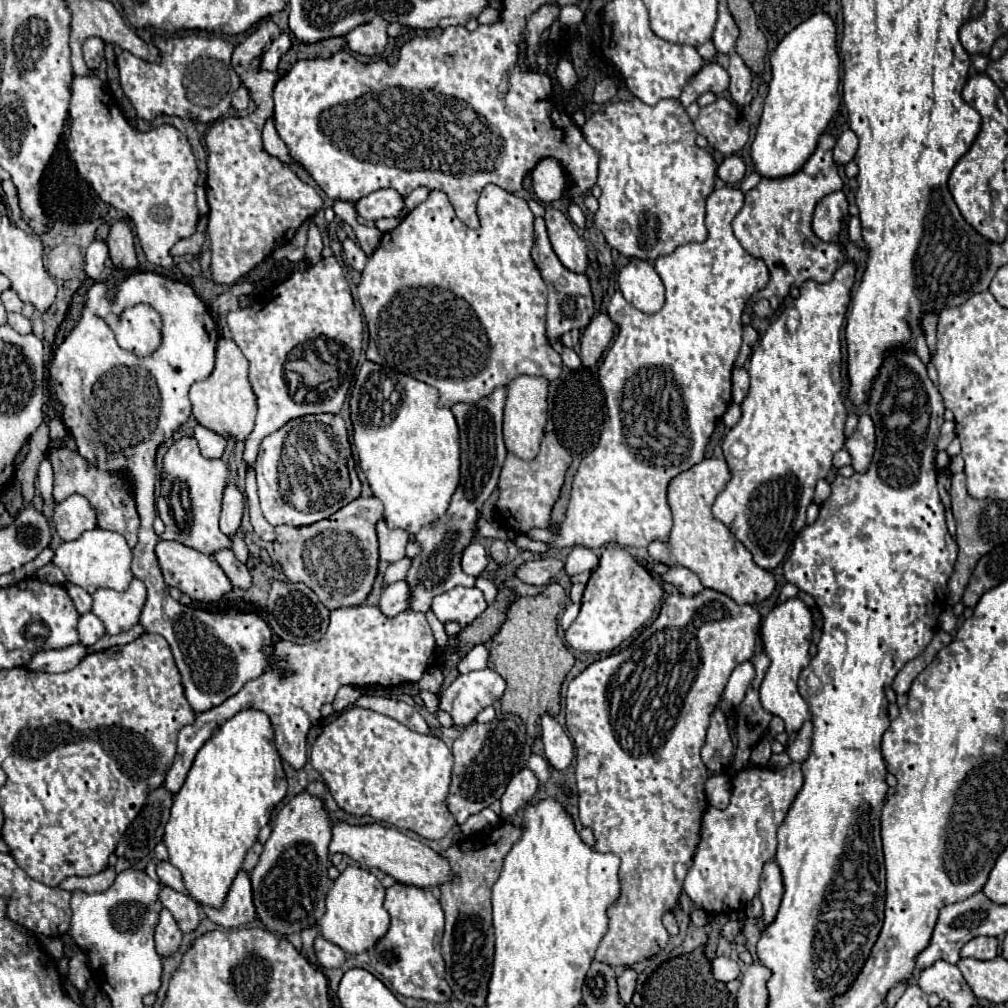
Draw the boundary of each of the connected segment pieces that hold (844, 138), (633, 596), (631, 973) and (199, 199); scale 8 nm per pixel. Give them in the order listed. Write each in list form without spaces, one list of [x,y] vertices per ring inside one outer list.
[[[845,130],[833,148],[833,158],[837,164],[847,164],[849,160],[853,160],[855,150],[857,150],[857,136],[853,130]]]
[[[607,546],[585,586],[579,616],[565,632],[567,646],[585,654],[613,652],[623,640],[627,640],[635,630],[643,628],[651,620],[663,594],[661,582],[653,578],[651,572],[627,552],[627,548]]]
[[[625,968],[625,972],[617,978],[619,994],[621,994],[621,1000],[625,1004],[631,1004],[631,996],[633,996],[633,990],[635,990],[635,982],[637,982],[637,972],[633,968]]]
[[[202,186],[196,187],[196,204],[199,210],[200,218],[209,212],[206,190]]]

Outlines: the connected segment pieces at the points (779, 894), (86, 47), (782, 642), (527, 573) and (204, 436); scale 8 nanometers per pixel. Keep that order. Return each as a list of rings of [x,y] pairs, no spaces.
[[[769,860],[763,866],[759,898],[763,902],[761,918],[765,920],[765,924],[771,924],[777,916],[777,910],[779,910],[779,904],[783,898],[783,876],[781,876],[781,870],[779,870],[775,860]]]
[[[87,38],[83,44],[83,58],[87,62],[87,66],[93,70],[99,66],[99,62],[103,60],[103,48],[105,42],[101,38]]]
[[[789,598],[783,604],[777,604],[765,618],[761,624],[761,640],[763,640],[763,650],[767,652],[771,666],[761,682],[759,688],[759,698],[761,698],[761,706],[773,714],[779,716],[785,724],[785,732],[793,734],[797,732],[803,722],[811,720],[811,712],[807,708],[807,702],[801,698],[799,690],[797,690],[797,678],[801,674],[801,670],[809,664],[811,656],[809,656],[809,646],[811,646],[811,632],[813,632],[813,620],[811,620],[811,612],[805,606],[805,602],[801,602],[799,598]]]
[[[541,558],[533,562],[525,562],[517,570],[517,578],[525,584],[547,584],[549,578],[555,578],[563,570],[563,562],[559,558]]]
[[[195,426],[195,434],[193,434],[199,442],[199,448],[201,448],[201,454],[205,458],[221,458],[223,450],[225,450],[225,444],[227,440],[203,426]]]

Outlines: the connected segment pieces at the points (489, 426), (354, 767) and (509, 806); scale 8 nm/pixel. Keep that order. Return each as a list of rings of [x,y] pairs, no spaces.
[[[499,386],[479,402],[451,406],[451,412],[455,414],[459,434],[461,434],[461,482],[457,492],[451,498],[451,504],[445,516],[433,526],[429,524],[423,526],[421,532],[417,534],[417,542],[421,544],[423,550],[419,556],[413,558],[411,570],[407,574],[407,582],[413,592],[413,602],[409,606],[411,610],[427,612],[431,608],[433,596],[443,594],[455,586],[475,586],[475,578],[461,570],[461,552],[469,542],[473,542],[473,536],[477,530],[475,522],[481,514],[481,506],[497,488],[499,470],[507,456],[503,434],[501,434],[505,396],[507,396],[505,386]]]
[[[353,706],[343,710],[335,720],[323,724],[323,730],[313,744],[309,762],[327,782],[335,802],[349,814],[369,814],[375,820],[393,824],[399,830],[413,830],[427,840],[439,840],[455,826],[455,816],[445,804],[445,796],[451,784],[453,754],[437,736],[413,732],[389,716]]]
[[[523,768],[519,774],[511,778],[505,794],[501,796],[501,816],[509,820],[519,808],[523,808],[533,794],[537,792],[537,778],[529,768]]]

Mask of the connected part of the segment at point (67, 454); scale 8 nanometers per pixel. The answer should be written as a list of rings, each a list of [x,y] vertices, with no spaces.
[[[59,448],[51,450],[47,454],[47,460],[53,466],[55,472],[55,482],[53,482],[53,498],[55,502],[65,500],[69,494],[81,494],[89,500],[97,514],[97,526],[103,530],[113,530],[119,532],[127,544],[133,548],[137,544],[137,532],[139,532],[139,514],[135,506],[135,498],[131,494],[133,488],[133,476],[129,476],[125,470],[123,472],[107,472],[91,466],[77,450],[69,448]]]

